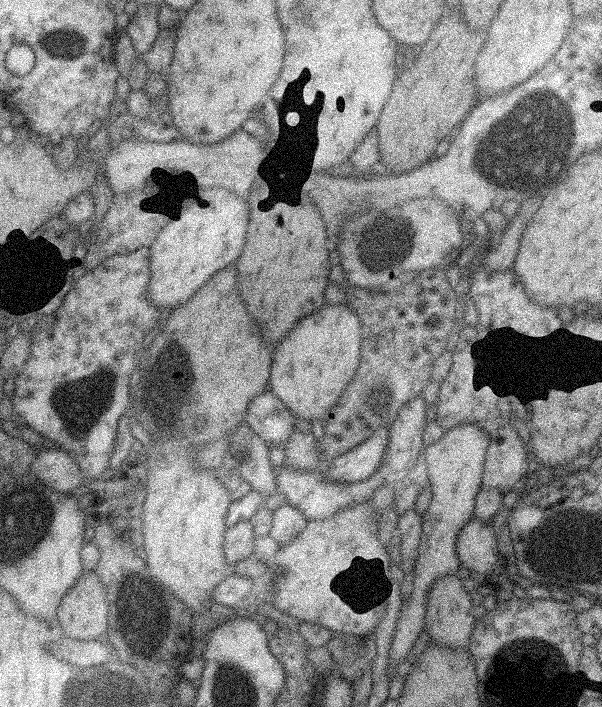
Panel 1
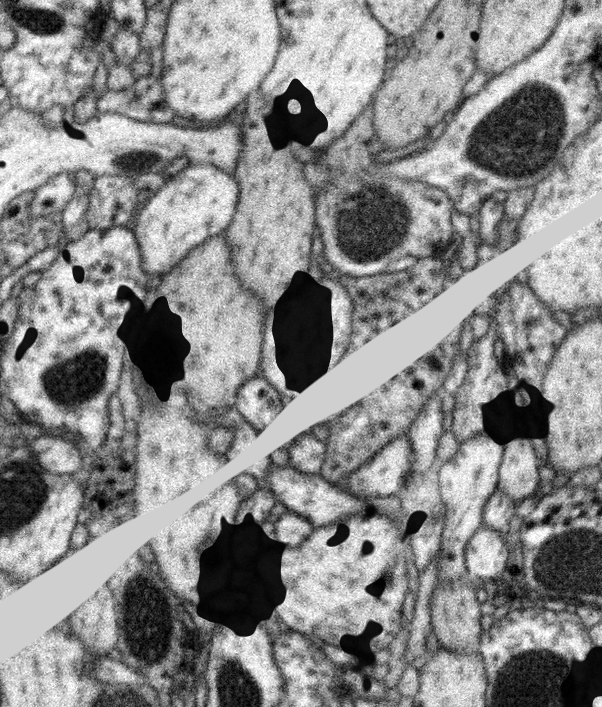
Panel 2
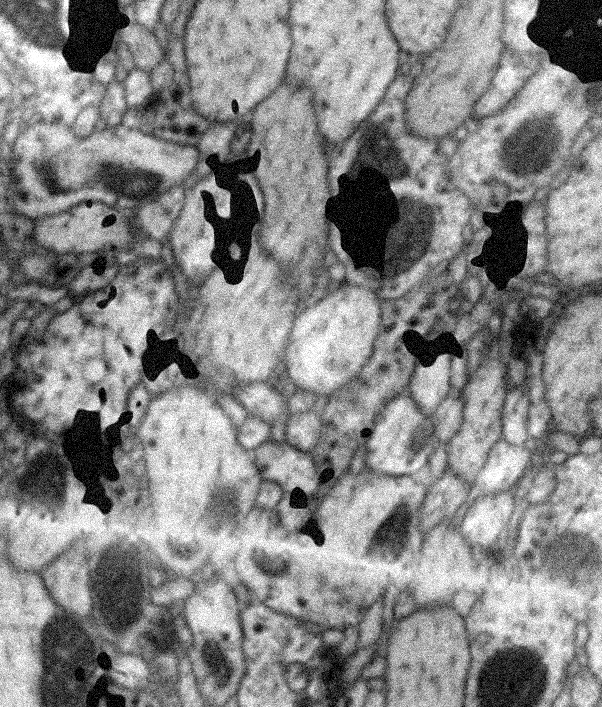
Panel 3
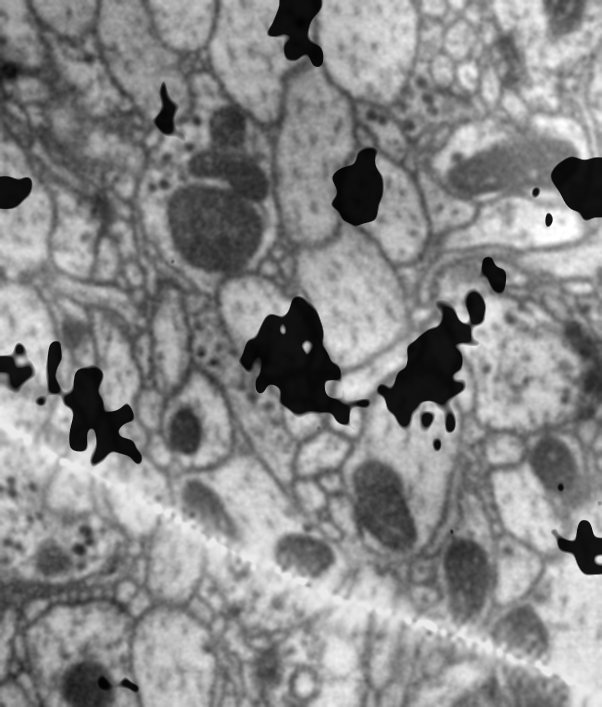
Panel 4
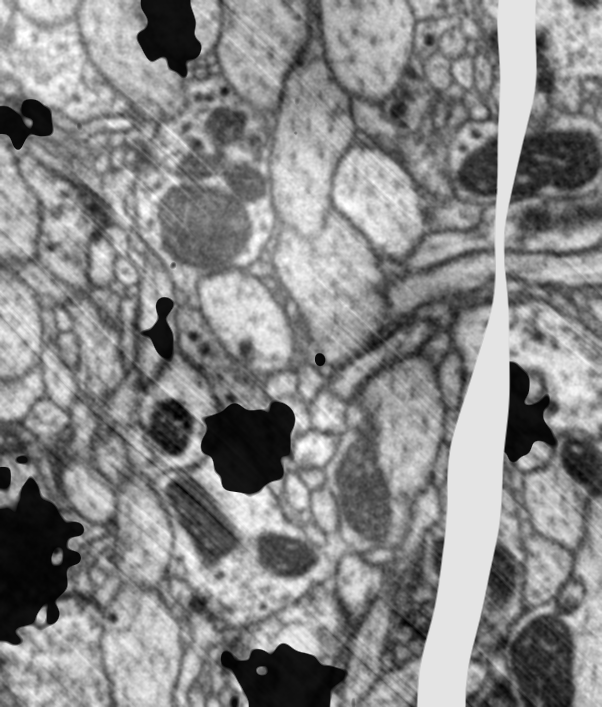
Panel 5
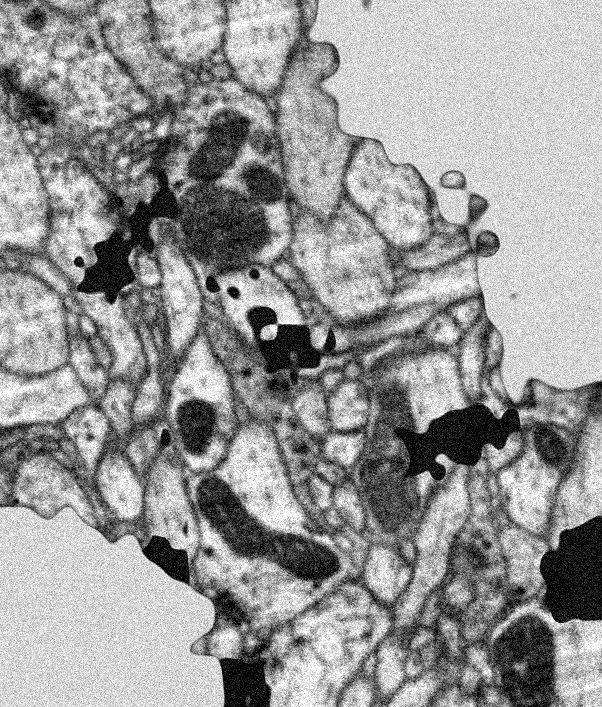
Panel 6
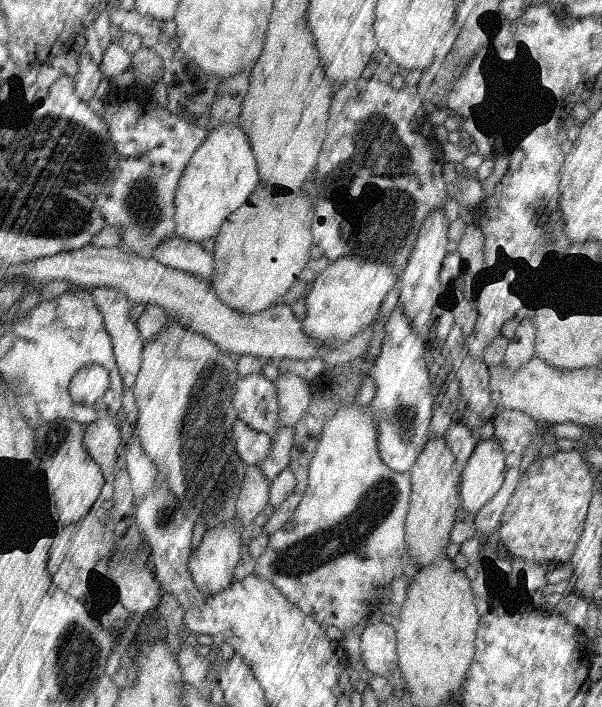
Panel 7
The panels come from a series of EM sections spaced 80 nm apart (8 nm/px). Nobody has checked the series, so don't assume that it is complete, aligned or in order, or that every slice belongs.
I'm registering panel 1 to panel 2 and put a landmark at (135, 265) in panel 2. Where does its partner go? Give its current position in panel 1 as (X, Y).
(152, 290)

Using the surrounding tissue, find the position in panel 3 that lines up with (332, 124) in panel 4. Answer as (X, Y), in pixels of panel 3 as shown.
(270, 129)

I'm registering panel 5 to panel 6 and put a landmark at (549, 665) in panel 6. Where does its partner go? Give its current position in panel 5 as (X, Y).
(565, 667)

